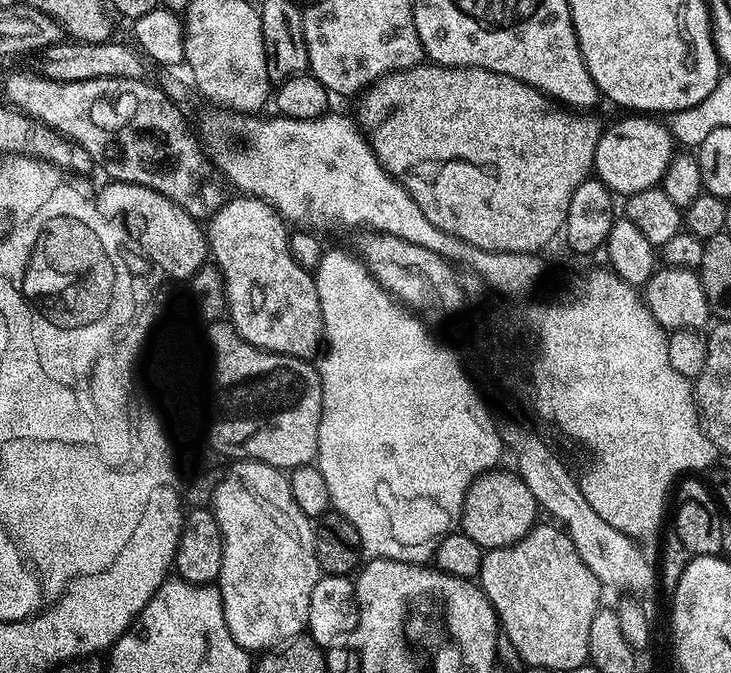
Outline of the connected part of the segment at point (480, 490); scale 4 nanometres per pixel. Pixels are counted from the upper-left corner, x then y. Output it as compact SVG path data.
M515 471L483 472L470 486L458 525L482 549L505 548L522 539L537 523L538 505L526 482Z

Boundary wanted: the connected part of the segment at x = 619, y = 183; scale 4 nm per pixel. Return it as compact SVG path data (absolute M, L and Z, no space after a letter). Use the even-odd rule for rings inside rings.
M628 114L625 115L628 116L625 118L625 120L620 120L617 122L617 124L612 124L603 129L600 134L600 141L598 142L598 146L596 147L596 153L594 154L594 176L595 179L601 180L612 193L619 194L621 192L621 197L628 197L630 194L634 194L638 190L646 190L647 188L655 188L657 185L663 181L664 175L666 174L666 170L670 166L670 162L672 161L673 155L674 155L674 149L672 149L672 146L674 147L674 139L672 137L671 132L669 131L669 125L667 123L662 122L662 124L659 124L659 119L653 118L651 115L648 114Z

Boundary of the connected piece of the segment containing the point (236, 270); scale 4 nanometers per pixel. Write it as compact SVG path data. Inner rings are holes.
M251 194L233 197L206 224L208 251L224 279L227 319L236 333L256 348L311 361L324 340L313 273L294 262L288 245L289 225L276 209Z

